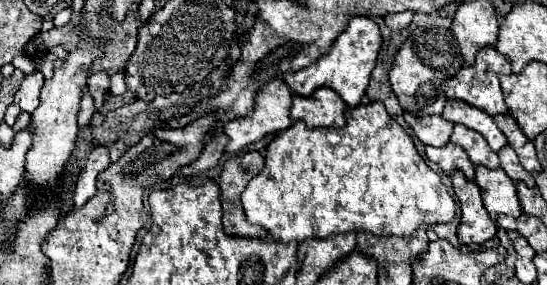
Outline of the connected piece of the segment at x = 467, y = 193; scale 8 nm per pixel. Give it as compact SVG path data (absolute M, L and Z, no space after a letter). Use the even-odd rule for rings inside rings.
M455 170L451 174L451 180L453 180L455 196L459 198L459 204L463 210L461 224L457 228L459 240L463 244L483 244L483 242L491 240L497 234L497 228L483 206L479 186L475 182L467 180L463 176L463 172L459 172L459 170Z

